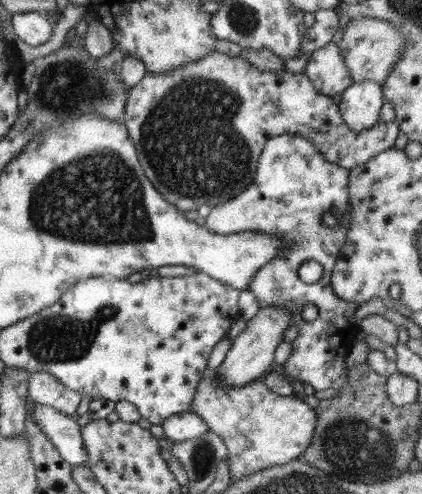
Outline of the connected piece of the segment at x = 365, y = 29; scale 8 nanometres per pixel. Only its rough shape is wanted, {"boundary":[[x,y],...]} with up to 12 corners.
{"boundary":[[370,17],[343,23],[338,48],[354,84],[384,83],[404,37]]}

